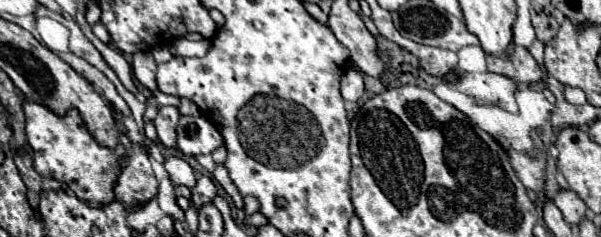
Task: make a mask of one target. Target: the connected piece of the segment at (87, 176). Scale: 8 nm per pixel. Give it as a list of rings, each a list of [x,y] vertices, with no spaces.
[[[25,102],[23,110],[25,110],[25,124],[27,124],[27,138],[35,152],[33,156],[35,170],[41,176],[57,178],[65,182],[85,202],[93,202],[93,204],[111,202],[113,182],[119,174],[115,152],[97,146],[97,142],[85,128],[79,114],[73,110],[65,118],[59,118],[51,110],[35,102]]]

